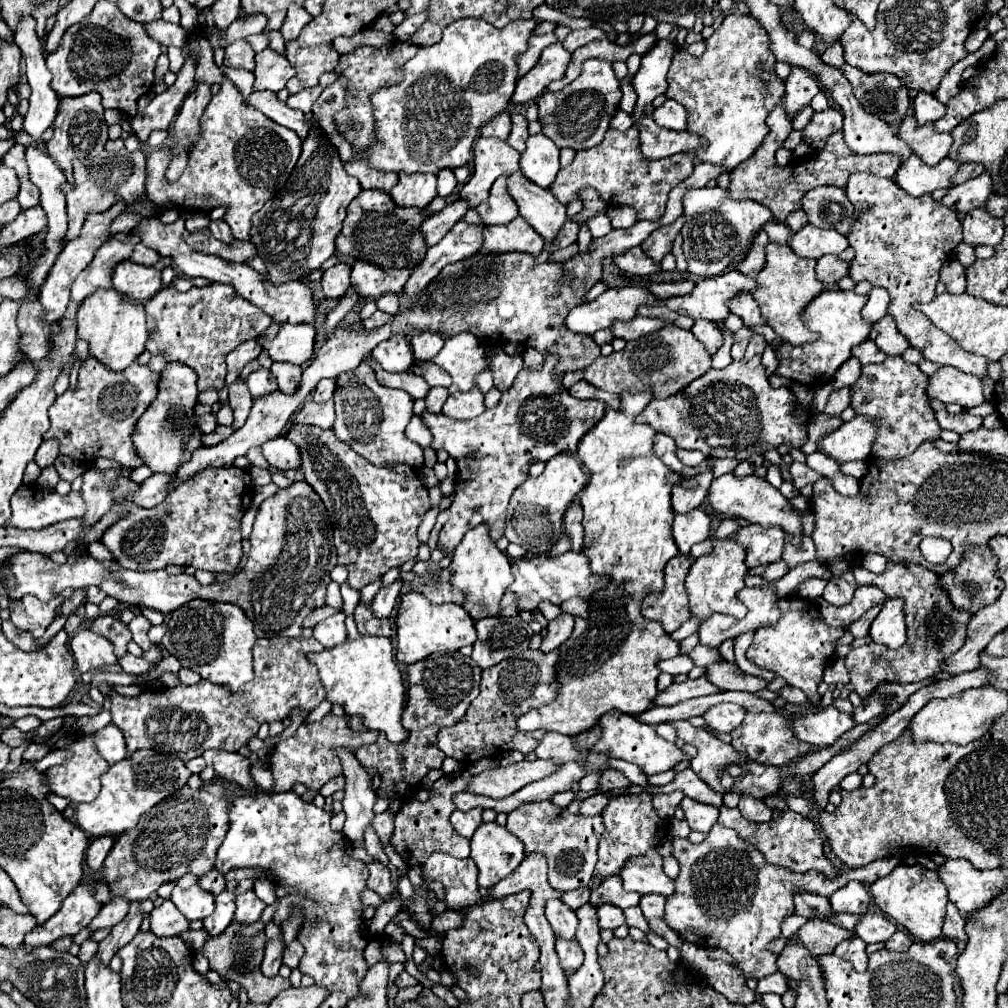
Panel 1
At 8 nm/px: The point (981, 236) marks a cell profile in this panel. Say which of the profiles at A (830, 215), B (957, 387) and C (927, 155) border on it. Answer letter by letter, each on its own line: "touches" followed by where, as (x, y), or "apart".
A: apart
B: apart
C: apart

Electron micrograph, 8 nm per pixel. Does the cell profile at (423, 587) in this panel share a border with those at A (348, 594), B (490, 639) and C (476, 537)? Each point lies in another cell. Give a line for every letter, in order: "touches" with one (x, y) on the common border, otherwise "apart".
A: apart
B: apart
C: touches (453, 587)

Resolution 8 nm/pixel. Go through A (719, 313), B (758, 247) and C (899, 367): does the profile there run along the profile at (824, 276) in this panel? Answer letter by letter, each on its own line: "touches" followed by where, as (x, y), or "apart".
A: apart
B: apart
C: apart

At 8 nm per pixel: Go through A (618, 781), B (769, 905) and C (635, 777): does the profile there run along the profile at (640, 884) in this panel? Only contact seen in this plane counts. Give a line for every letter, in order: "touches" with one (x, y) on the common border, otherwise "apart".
A: apart
B: touches (674, 890)
C: apart

